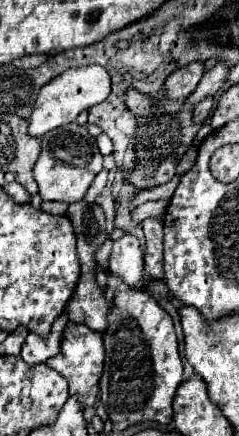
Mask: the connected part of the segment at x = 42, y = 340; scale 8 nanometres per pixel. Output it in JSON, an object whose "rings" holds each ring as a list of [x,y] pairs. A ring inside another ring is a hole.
{"rings":[[[58,319],[48,335],[36,335],[30,333],[22,345],[22,353],[20,357],[28,363],[28,365],[36,365],[36,363],[44,363],[46,359],[58,355],[60,351],[60,339],[62,339],[62,331],[66,327],[66,321]]]}

